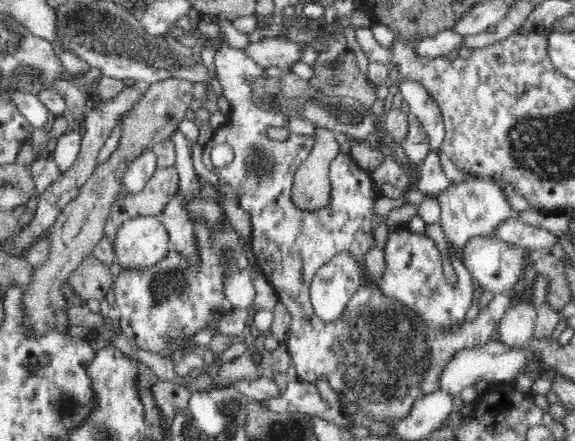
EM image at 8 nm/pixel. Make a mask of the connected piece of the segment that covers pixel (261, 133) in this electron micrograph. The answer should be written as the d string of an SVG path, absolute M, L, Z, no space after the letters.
M200 19L197 31L198 42L202 45L202 49L215 52L213 57L215 73L223 89L223 96L232 105L230 121L227 121L226 126L215 131L210 141L201 148L204 165L210 171L215 170L211 161L211 150L216 143L230 143L232 145L235 156L234 163L230 167L232 175L220 175L220 179L224 177L230 183L230 187L234 187L238 191L238 195L242 199L240 207L252 215L252 255L256 255L256 259L258 259L256 263L262 265L264 275L268 277L272 287L280 295L280 301L290 312L291 324L285 344L291 359L290 362L296 370L296 379L315 384L316 379L324 377L336 392L341 404L354 402L373 420L390 424L390 421L394 421L394 419L406 417L420 397L439 390L438 375L442 373L442 369L446 367L450 357L454 357L454 353L458 353L462 349L486 345L486 341L495 338L497 324L504 317L506 310L518 298L526 296L528 300L534 302L536 307L546 303L549 294L549 281L541 273L538 273L534 277L534 281L530 283L530 289L525 289L525 286L522 285L508 293L496 294L489 304L479 311L475 319L464 321L461 326L458 324L456 328L442 332L438 331L438 328L425 325L420 316L415 315L414 311L410 311L410 308L404 307L404 304L398 303L398 300L392 300L390 297L382 295L382 292L374 287L374 283L371 283L370 278L366 278L365 284L360 284L360 287L352 294L346 309L338 320L325 322L318 318L312 302L310 302L310 283L312 283L314 273L339 254L350 254L362 266L362 270L365 270L365 257L375 245L372 207L379 197L378 189L373 183L369 171L362 170L350 155L340 152L334 157L329 169L330 184L332 184L331 202L326 207L312 212L296 208L291 202L293 176L305 156L311 153L310 143L306 143L306 141L310 141L310 137L290 133L287 129L289 123L286 120L286 115L272 109L262 110L262 107L253 101L254 96L261 96L263 88L270 87L274 83L268 81L264 68L246 56L242 48L234 48L226 40L220 42L222 31L218 24L207 19Z

